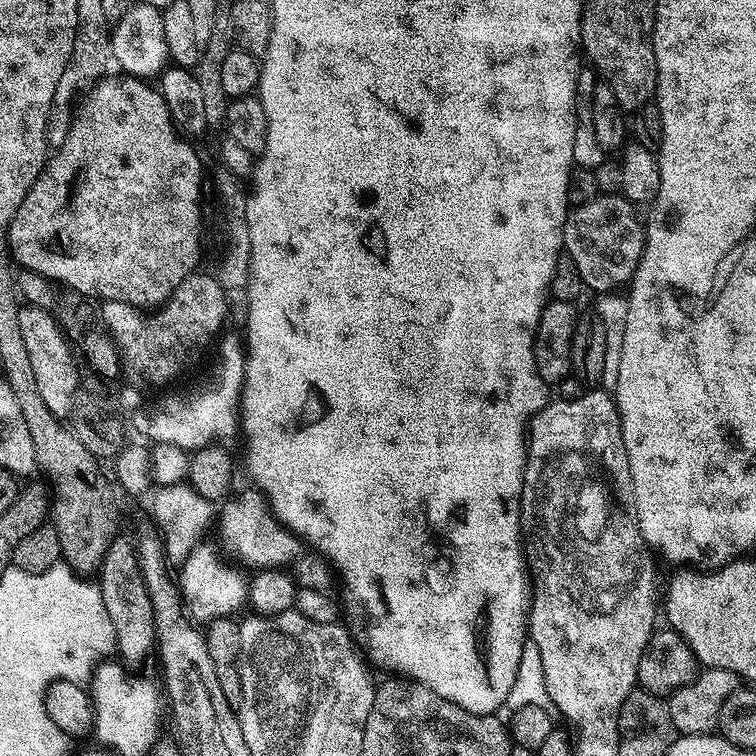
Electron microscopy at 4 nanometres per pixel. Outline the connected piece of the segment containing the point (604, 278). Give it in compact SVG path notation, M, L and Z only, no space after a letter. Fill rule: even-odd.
M597 194L590 202L569 211L564 222L563 251L578 266L585 289L612 294L631 285L644 249L645 225L635 211L633 203L620 194Z

